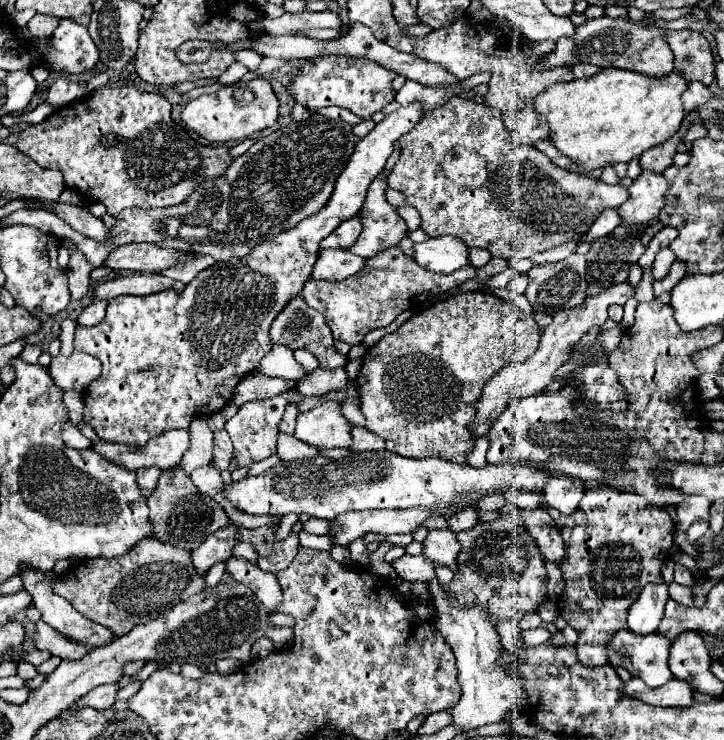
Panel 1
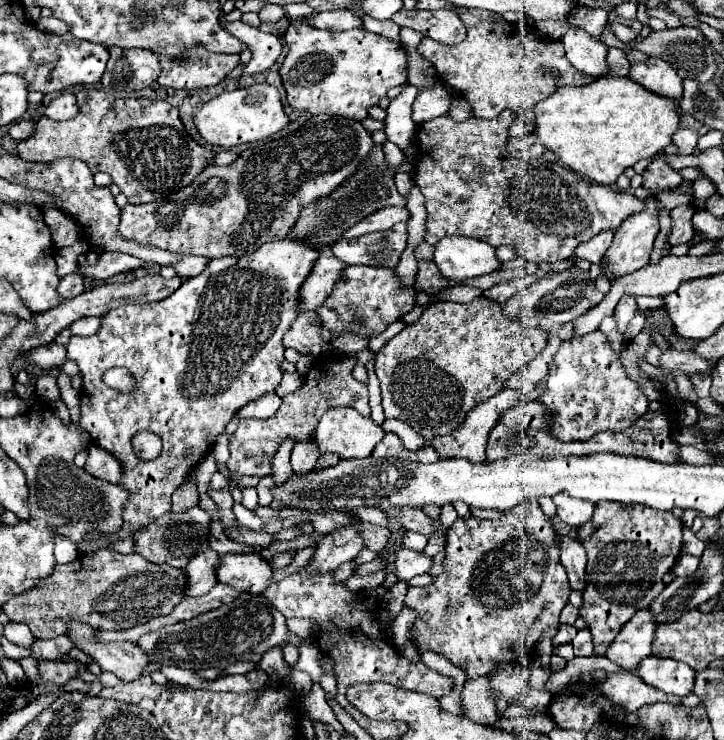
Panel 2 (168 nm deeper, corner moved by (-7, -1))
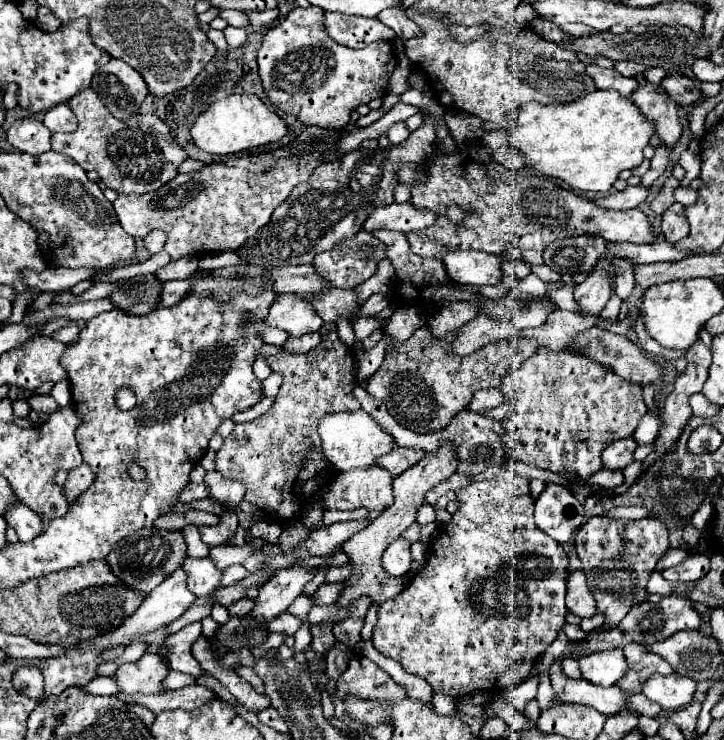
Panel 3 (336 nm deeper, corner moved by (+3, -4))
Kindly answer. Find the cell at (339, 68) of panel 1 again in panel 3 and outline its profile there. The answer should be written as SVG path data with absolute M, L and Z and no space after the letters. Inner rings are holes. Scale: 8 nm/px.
M310 5L308 9L294 7L282 21L278 21L264 37L258 49L258 73L262 87L270 103L286 115L294 115L306 127L324 127L324 129L342 129L350 121L350 113L372 99L382 99L388 93L388 79L394 71L397 58L390 41L378 40L364 49L350 49L338 45L328 37L324 29L324 11Z

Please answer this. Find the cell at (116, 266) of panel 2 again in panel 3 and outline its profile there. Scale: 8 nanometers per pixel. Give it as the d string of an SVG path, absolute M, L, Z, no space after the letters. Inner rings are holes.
M50 267L42 273L26 273L26 285L40 291L58 291L70 289L80 281L92 279L96 271L92 269L68 269L68 267Z

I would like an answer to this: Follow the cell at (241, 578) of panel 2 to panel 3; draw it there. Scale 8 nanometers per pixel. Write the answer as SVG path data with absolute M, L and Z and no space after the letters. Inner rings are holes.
M186 559L184 565L186 575L188 575L188 589L196 595L196 597L204 597L208 593L214 591L214 587L220 583L222 571L216 569L212 559Z

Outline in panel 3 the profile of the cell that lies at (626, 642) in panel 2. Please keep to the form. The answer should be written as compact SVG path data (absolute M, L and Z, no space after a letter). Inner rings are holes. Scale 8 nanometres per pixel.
M610 649L610 651L598 651L594 655L582 657L580 663L580 673L582 679L602 685L602 687L612 687L620 677L626 673L626 659L622 649Z

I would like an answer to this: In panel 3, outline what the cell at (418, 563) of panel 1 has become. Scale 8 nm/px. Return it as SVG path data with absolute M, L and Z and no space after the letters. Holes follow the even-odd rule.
M396 539L394 543L390 543L384 551L382 557L384 569L392 575L392 577L402 577L410 565L412 565L412 557L410 557L410 541L406 539Z

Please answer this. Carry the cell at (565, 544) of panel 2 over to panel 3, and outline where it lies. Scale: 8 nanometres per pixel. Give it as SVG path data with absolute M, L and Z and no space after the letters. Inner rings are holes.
M574 571L568 577L568 595L566 595L566 607L578 617L594 617L596 605L590 587L586 585L586 577L582 571Z

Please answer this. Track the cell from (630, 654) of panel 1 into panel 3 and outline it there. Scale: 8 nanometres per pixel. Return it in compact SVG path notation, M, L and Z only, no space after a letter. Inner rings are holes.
M676 673L664 677L664 675L652 675L642 691L650 701L662 705L664 711L674 711L686 707L696 693L696 683L688 677L678 677Z

